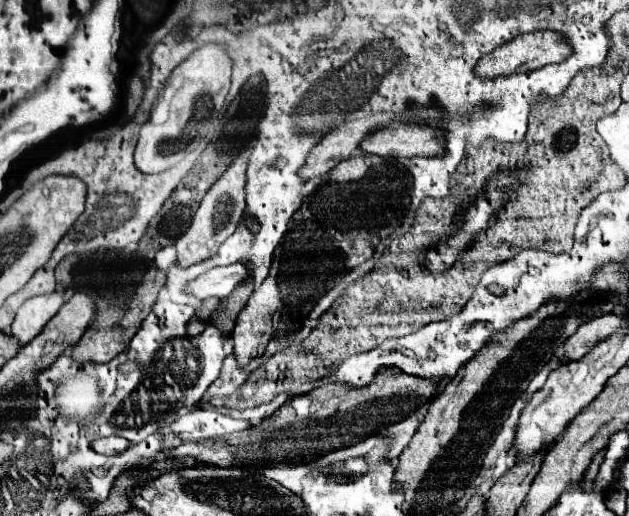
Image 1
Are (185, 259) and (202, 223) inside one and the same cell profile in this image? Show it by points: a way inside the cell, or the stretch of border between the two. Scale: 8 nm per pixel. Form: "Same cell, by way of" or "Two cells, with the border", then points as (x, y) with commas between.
Same cell, by way of (181, 248)

